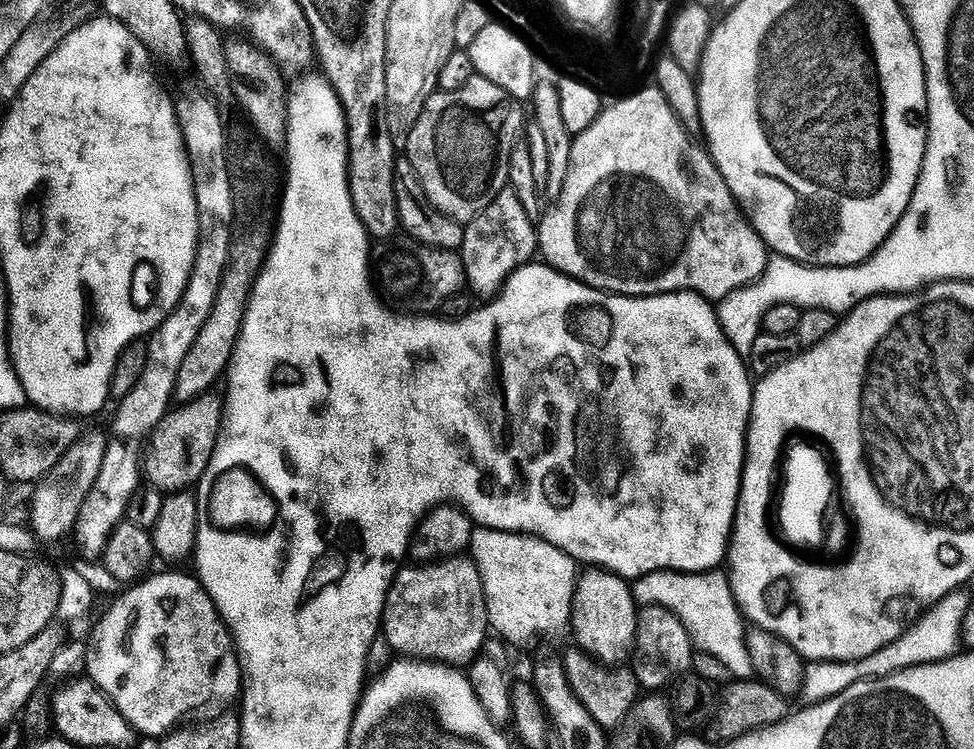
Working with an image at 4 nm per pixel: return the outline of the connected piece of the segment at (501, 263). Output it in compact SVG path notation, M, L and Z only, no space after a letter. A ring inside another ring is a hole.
M515 191L505 192L464 230L464 274L471 295L495 298L504 290L508 279L524 267L538 252L538 228L533 217L523 208ZM533 221L533 224L532 224Z

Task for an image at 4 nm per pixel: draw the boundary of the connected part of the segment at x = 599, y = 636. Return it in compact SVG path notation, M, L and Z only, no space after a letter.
M588 570L576 581L576 598L572 601L571 631L576 631L576 636L581 640L583 647L595 650L597 653L608 652L615 644L631 645L636 638L636 617L638 615L638 603L633 596L633 589L629 581L623 576L607 570Z

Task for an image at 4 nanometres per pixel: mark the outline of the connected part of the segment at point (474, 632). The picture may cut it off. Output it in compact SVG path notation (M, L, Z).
M453 558L411 567L401 567L388 592L382 640L400 655L397 657L412 662L471 665L481 655L484 631L487 633L490 628L484 587L475 562L470 558Z

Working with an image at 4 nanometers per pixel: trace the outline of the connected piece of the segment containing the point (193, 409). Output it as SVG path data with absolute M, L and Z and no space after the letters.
M205 394L189 404L173 407L147 437L148 449L142 452L143 479L165 494L183 492L199 484L220 441L225 415L225 401L216 394Z

